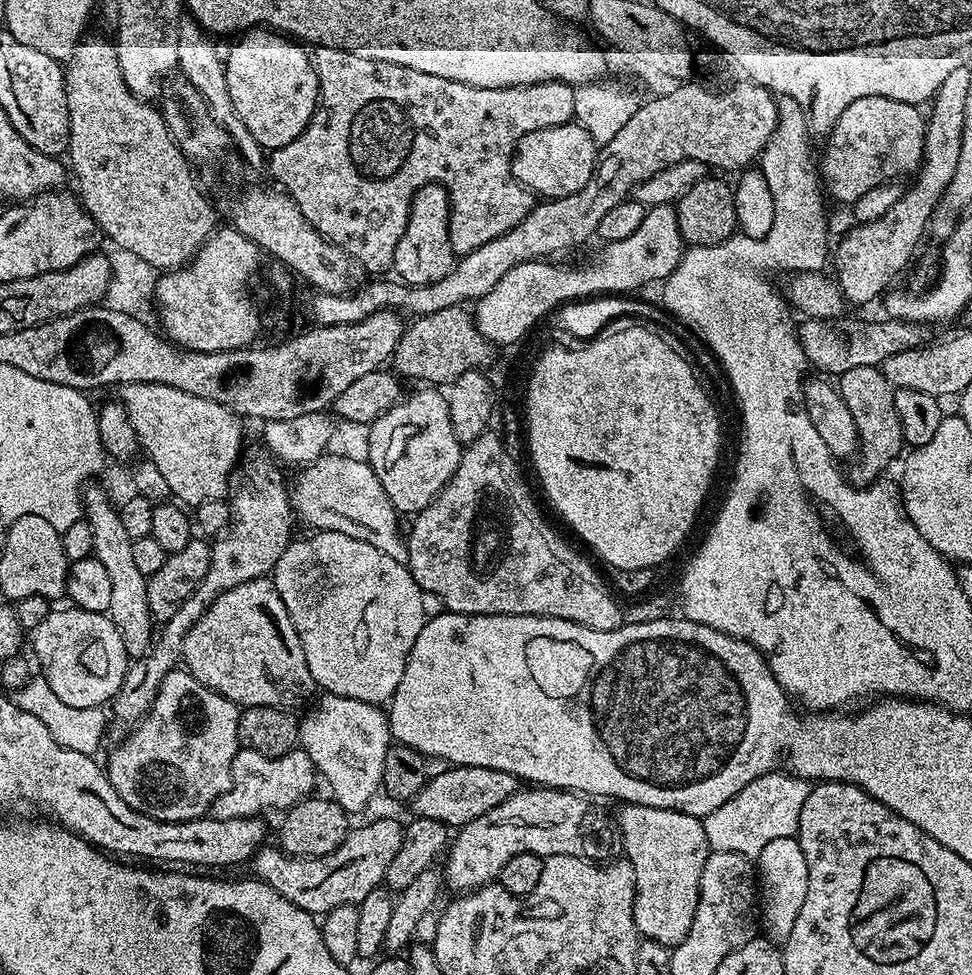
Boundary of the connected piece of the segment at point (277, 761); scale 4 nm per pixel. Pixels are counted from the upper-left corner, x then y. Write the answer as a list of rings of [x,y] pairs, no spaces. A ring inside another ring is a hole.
[[[241,746],[232,763],[232,788],[218,798],[214,798],[210,815],[215,820],[226,818],[246,818],[260,816],[267,808],[287,810],[293,804],[311,797],[318,782],[314,762],[299,746],[284,756],[264,756],[258,750]]]

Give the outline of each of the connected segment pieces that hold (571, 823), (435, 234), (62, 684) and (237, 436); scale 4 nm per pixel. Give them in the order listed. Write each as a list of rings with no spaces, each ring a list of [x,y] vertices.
[[[528,786],[514,793],[510,798],[506,798],[506,802],[502,802],[502,806],[494,806],[490,814],[482,814],[482,818],[474,818],[474,822],[465,824],[455,833],[446,852],[448,865],[442,868],[447,887],[457,888],[455,891],[463,894],[471,892],[474,888],[480,888],[483,884],[491,884],[499,877],[500,871],[510,858],[527,852],[543,858],[566,854],[593,862],[604,862],[615,857],[622,848],[619,827],[614,823],[613,817],[611,820],[610,817],[603,816],[591,803],[595,804],[583,795],[563,788]]]
[[[427,184],[414,194],[406,230],[402,230],[402,238],[398,238],[392,259],[392,268],[397,272],[395,275],[403,283],[409,286],[433,284],[446,278],[446,274],[455,268],[458,256],[453,252],[450,242],[448,209],[448,191],[441,184]]]
[[[67,606],[61,612],[52,610],[45,620],[31,633],[32,648],[36,651],[39,670],[58,696],[66,704],[76,708],[99,708],[107,705],[122,686],[128,673],[130,657],[122,646],[122,638],[103,612],[87,612],[75,606]]]
[[[129,384],[123,392],[122,403],[130,414],[130,422],[140,439],[143,455],[152,460],[159,473],[166,478],[171,495],[184,506],[225,499],[229,495],[228,479],[235,468],[237,471],[245,447],[244,432],[240,429],[241,417],[218,402],[179,392],[177,388],[165,384],[159,385],[159,388],[154,384]]]

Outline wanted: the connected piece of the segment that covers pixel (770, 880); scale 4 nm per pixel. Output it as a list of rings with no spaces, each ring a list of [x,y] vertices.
[[[796,836],[774,838],[774,842],[766,842],[766,846],[762,846],[760,855],[755,857],[754,867],[758,877],[758,924],[763,939],[783,946],[790,938],[790,930],[794,930],[802,902],[806,902],[806,854],[802,854],[802,846]]]

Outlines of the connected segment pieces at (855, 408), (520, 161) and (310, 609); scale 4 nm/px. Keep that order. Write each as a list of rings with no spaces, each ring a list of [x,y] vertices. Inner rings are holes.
[[[858,366],[838,376],[838,387],[850,414],[854,414],[854,426],[858,426],[860,465],[853,470],[851,479],[856,482],[872,482],[876,476],[905,447],[902,426],[898,422],[898,410],[894,406],[894,389],[879,367]]]
[[[569,122],[534,130],[516,144],[512,155],[512,173],[524,188],[529,188],[537,197],[560,200],[574,194],[590,182],[596,169],[598,145],[596,139],[578,122]]]
[[[317,531],[315,534],[308,535],[312,536],[306,537],[305,540],[293,539],[289,543],[288,549],[282,554],[282,558],[278,558],[274,569],[274,583],[290,614],[290,622],[294,622],[294,630],[298,630],[298,638],[302,642],[302,650],[306,654],[306,666],[310,666],[310,674],[314,678],[317,689],[323,690],[325,693],[354,698],[360,702],[379,706],[387,705],[391,701],[392,695],[398,690],[398,682],[402,682],[402,670],[406,670],[410,650],[414,650],[414,642],[418,642],[418,634],[425,622],[422,612],[423,592],[401,561],[390,558],[390,554],[382,554],[382,550],[378,550],[366,542],[337,532]]]

